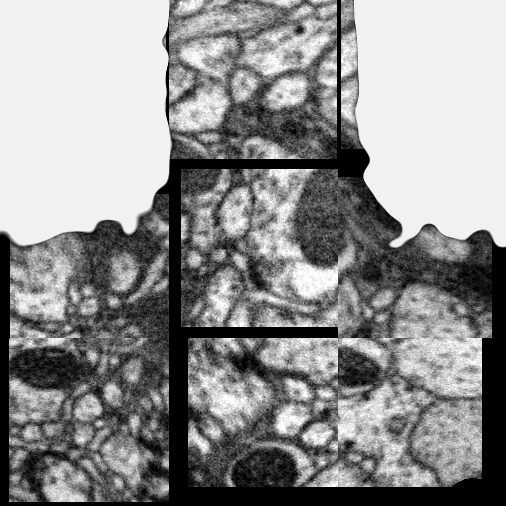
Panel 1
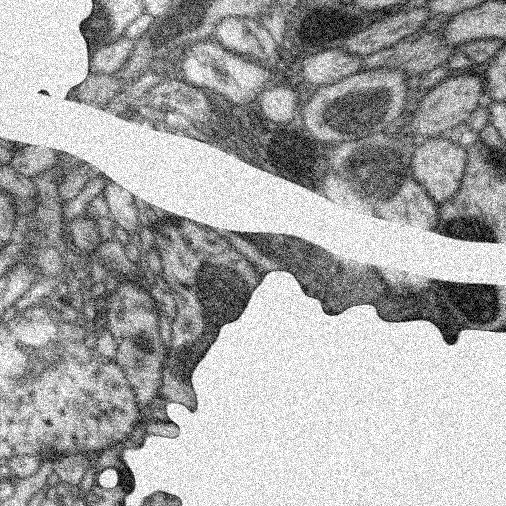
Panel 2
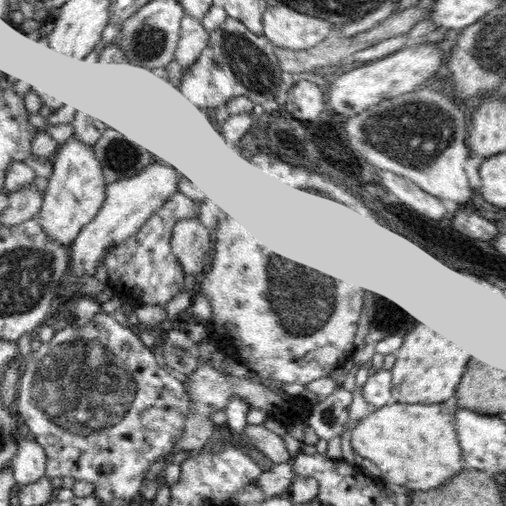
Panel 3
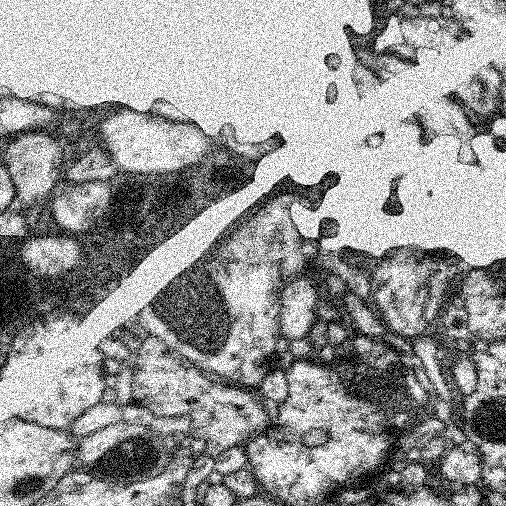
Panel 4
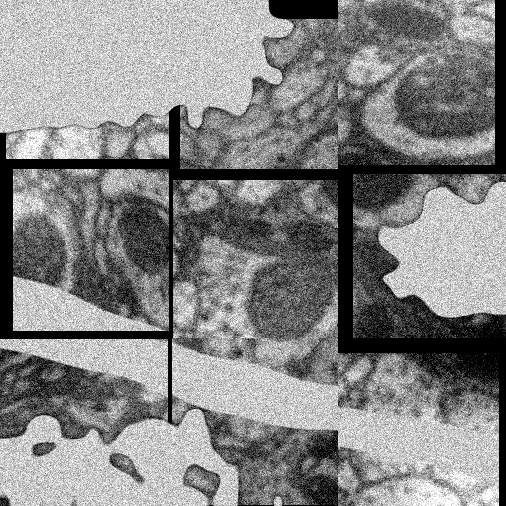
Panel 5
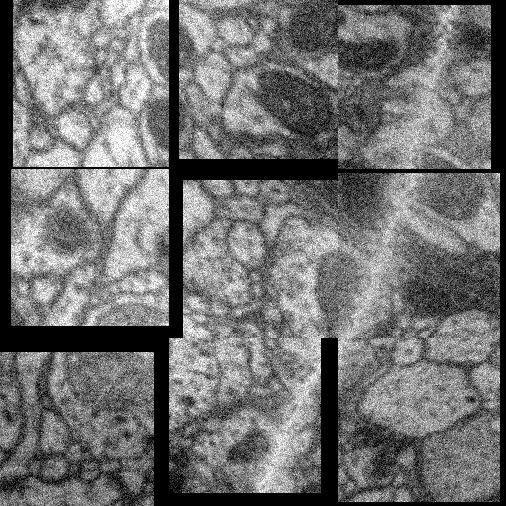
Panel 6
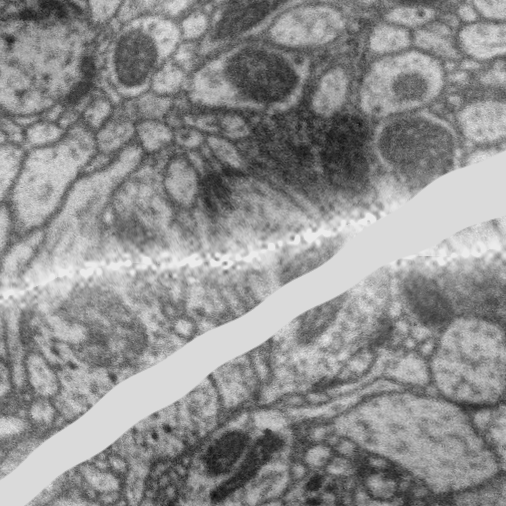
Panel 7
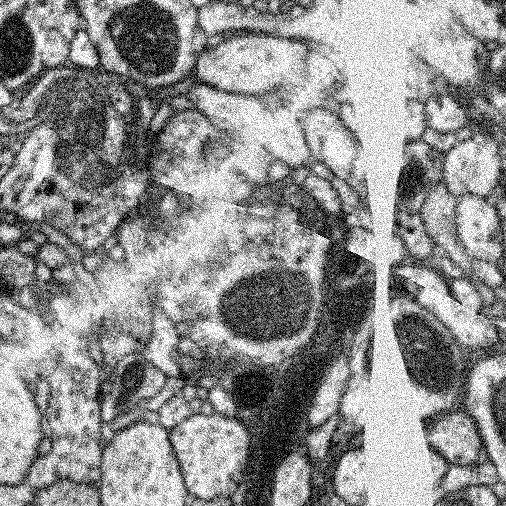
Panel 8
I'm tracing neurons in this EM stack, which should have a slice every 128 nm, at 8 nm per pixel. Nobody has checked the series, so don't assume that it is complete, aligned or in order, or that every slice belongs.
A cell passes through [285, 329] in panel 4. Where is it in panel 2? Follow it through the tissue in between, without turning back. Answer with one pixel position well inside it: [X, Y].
[120, 200]

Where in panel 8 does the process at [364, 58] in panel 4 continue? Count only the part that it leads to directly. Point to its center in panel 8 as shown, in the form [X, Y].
[248, 63]

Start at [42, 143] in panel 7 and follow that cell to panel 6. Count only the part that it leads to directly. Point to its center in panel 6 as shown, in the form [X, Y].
[74, 128]

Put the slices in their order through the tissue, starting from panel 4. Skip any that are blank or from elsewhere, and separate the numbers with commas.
4, 1, 5, 8, 3, 6, 7, 2

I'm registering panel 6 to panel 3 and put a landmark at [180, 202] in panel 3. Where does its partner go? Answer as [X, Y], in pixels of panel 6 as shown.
[235, 215]

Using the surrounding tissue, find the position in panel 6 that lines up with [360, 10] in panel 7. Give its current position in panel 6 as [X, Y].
[373, 71]

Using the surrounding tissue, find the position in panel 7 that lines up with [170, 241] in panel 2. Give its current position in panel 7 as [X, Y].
[230, 199]

